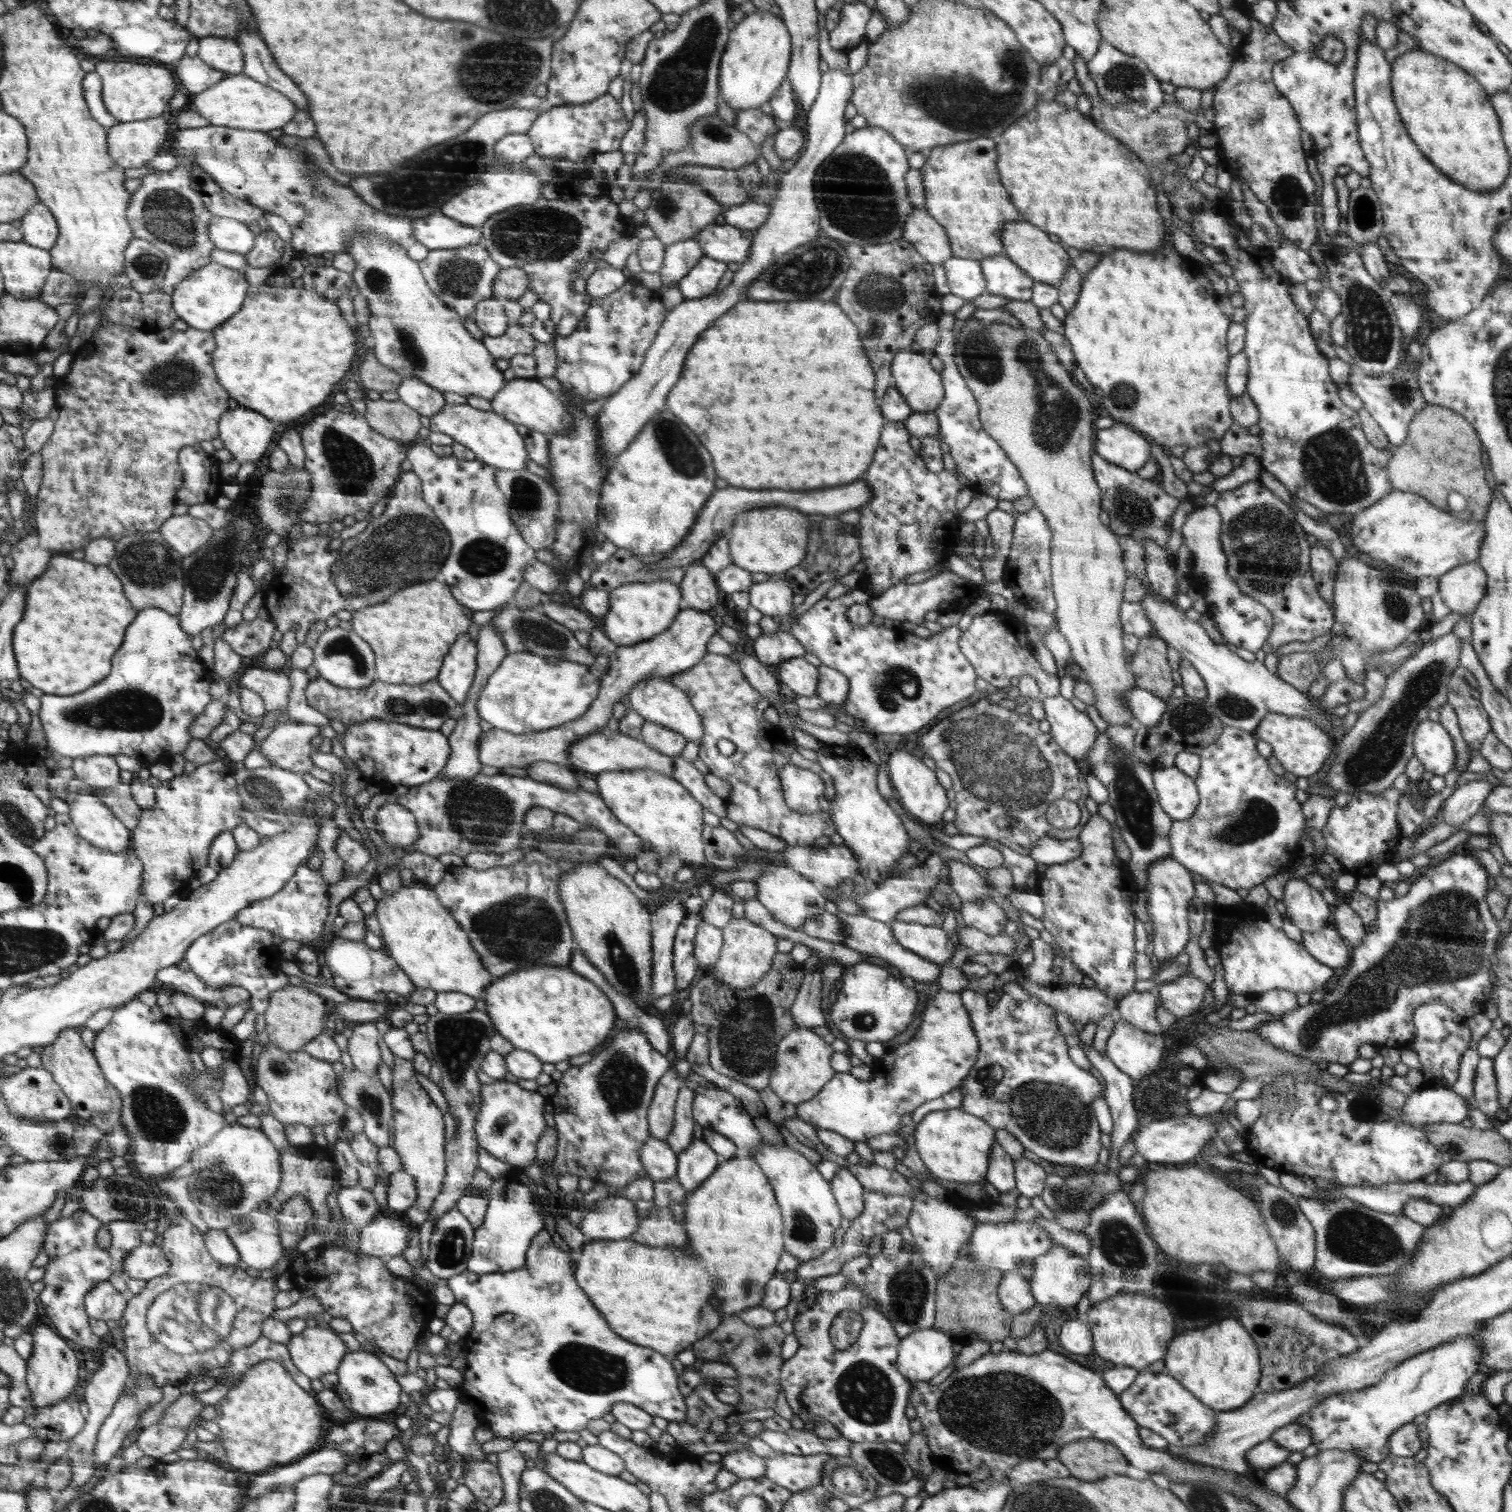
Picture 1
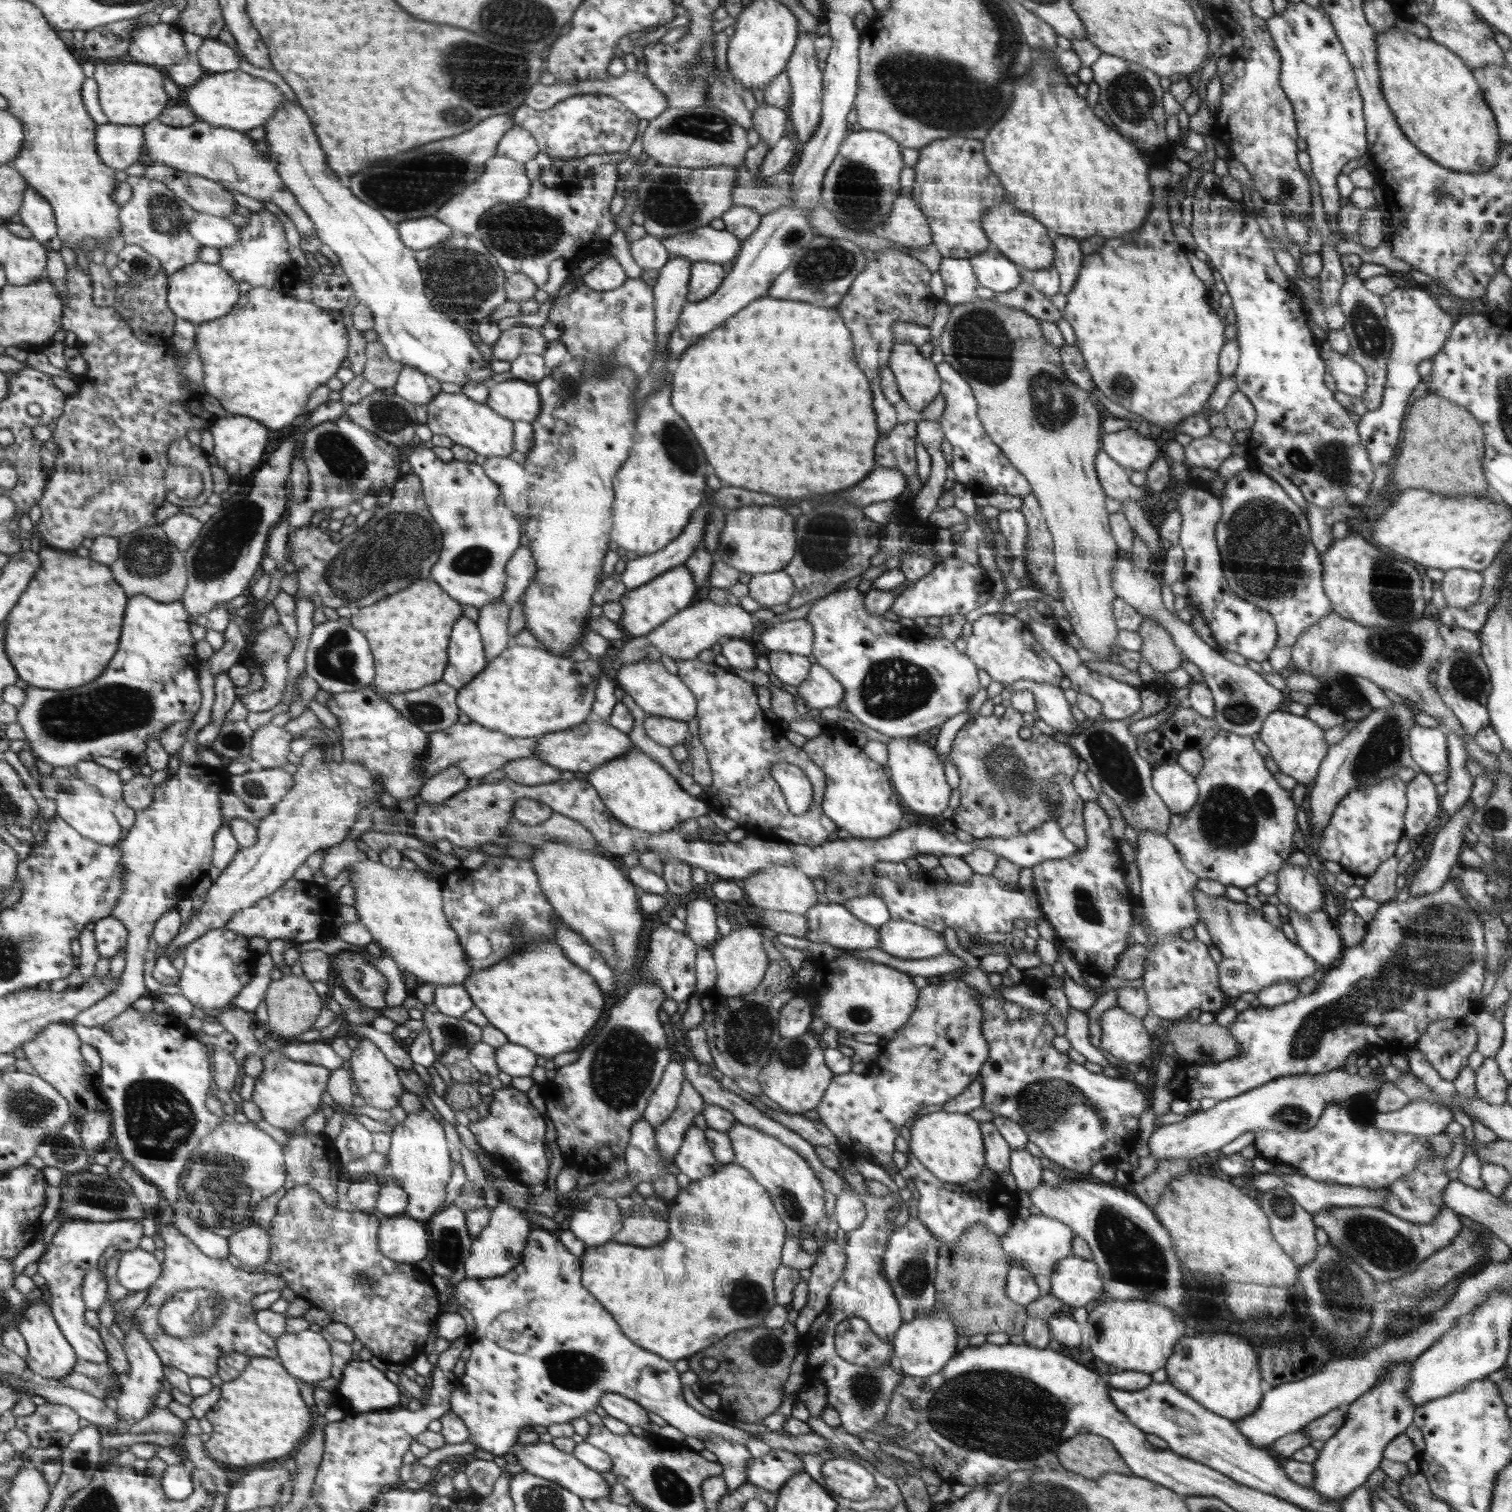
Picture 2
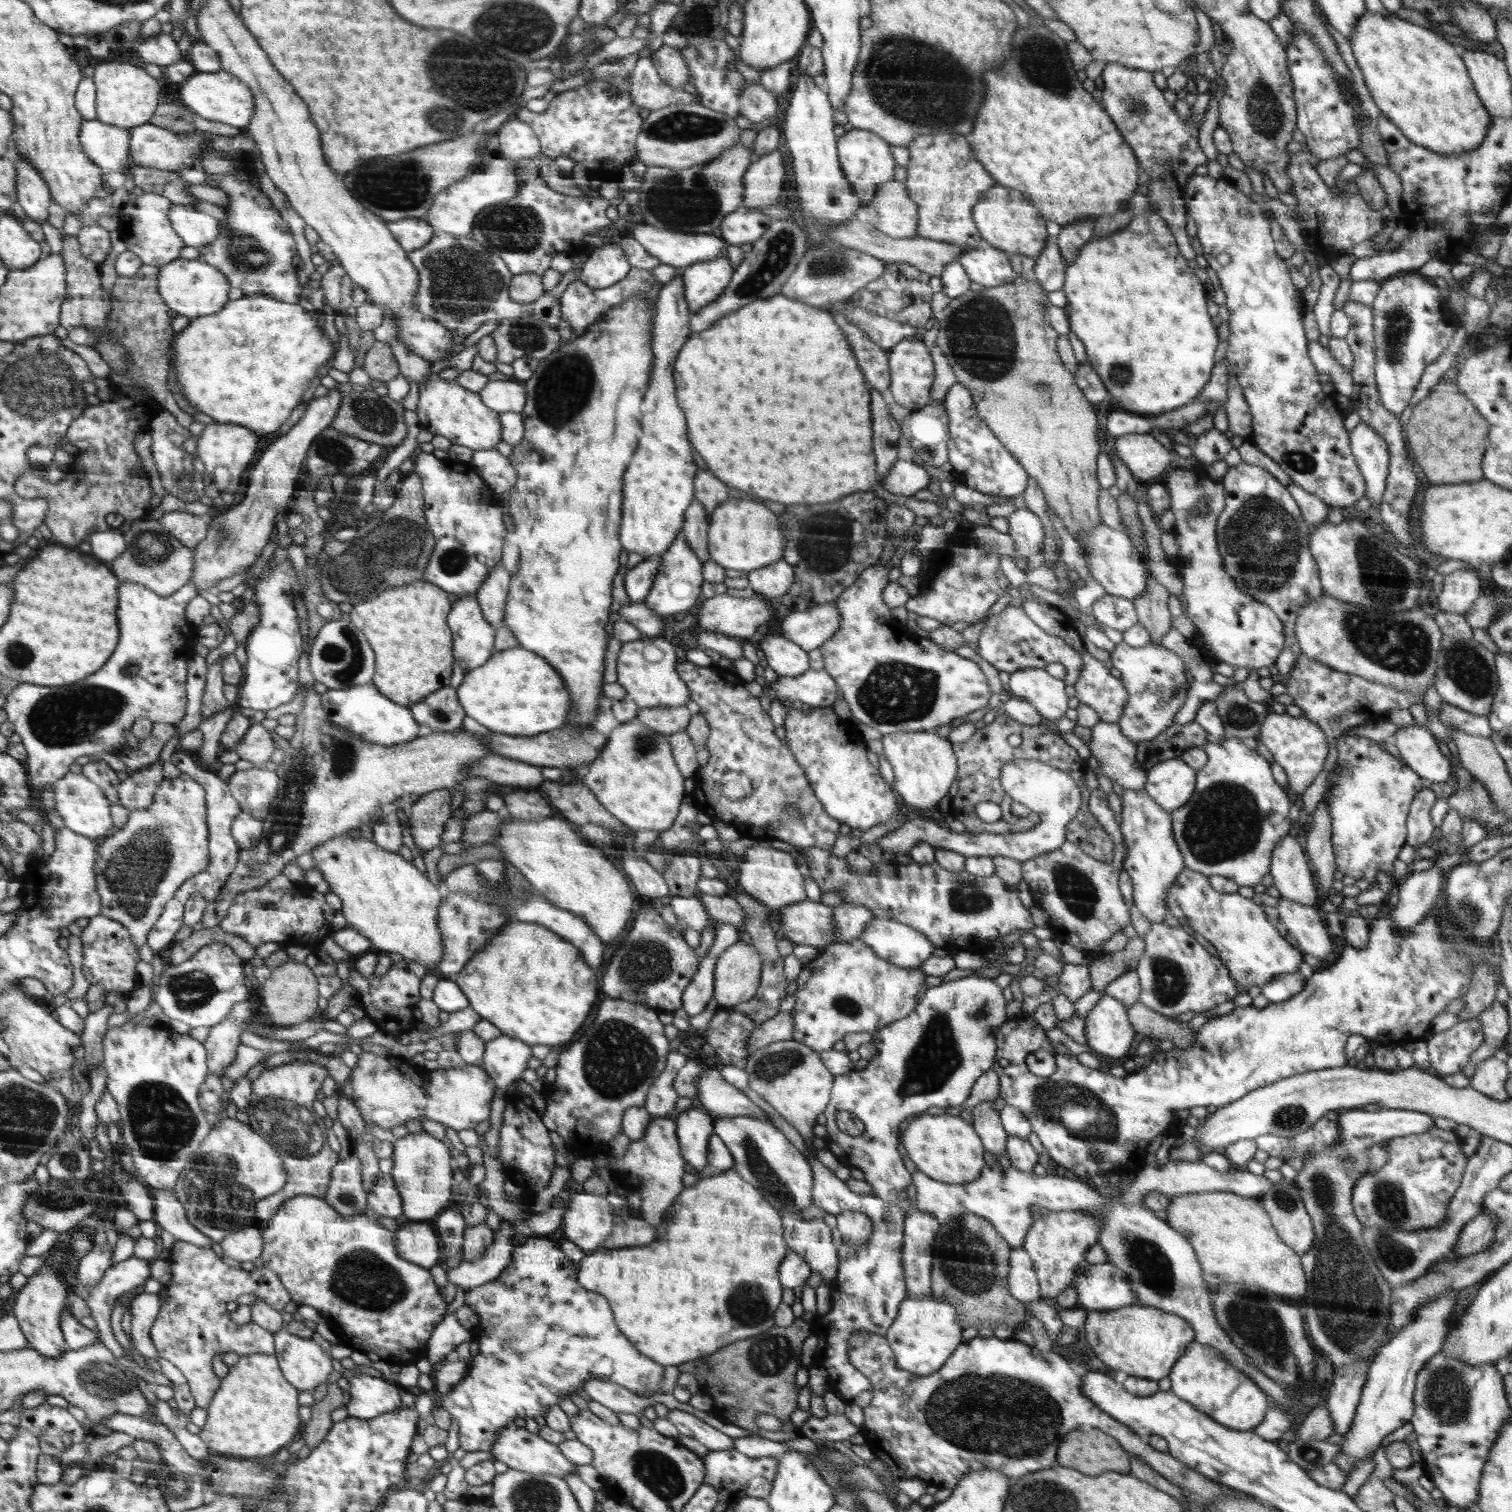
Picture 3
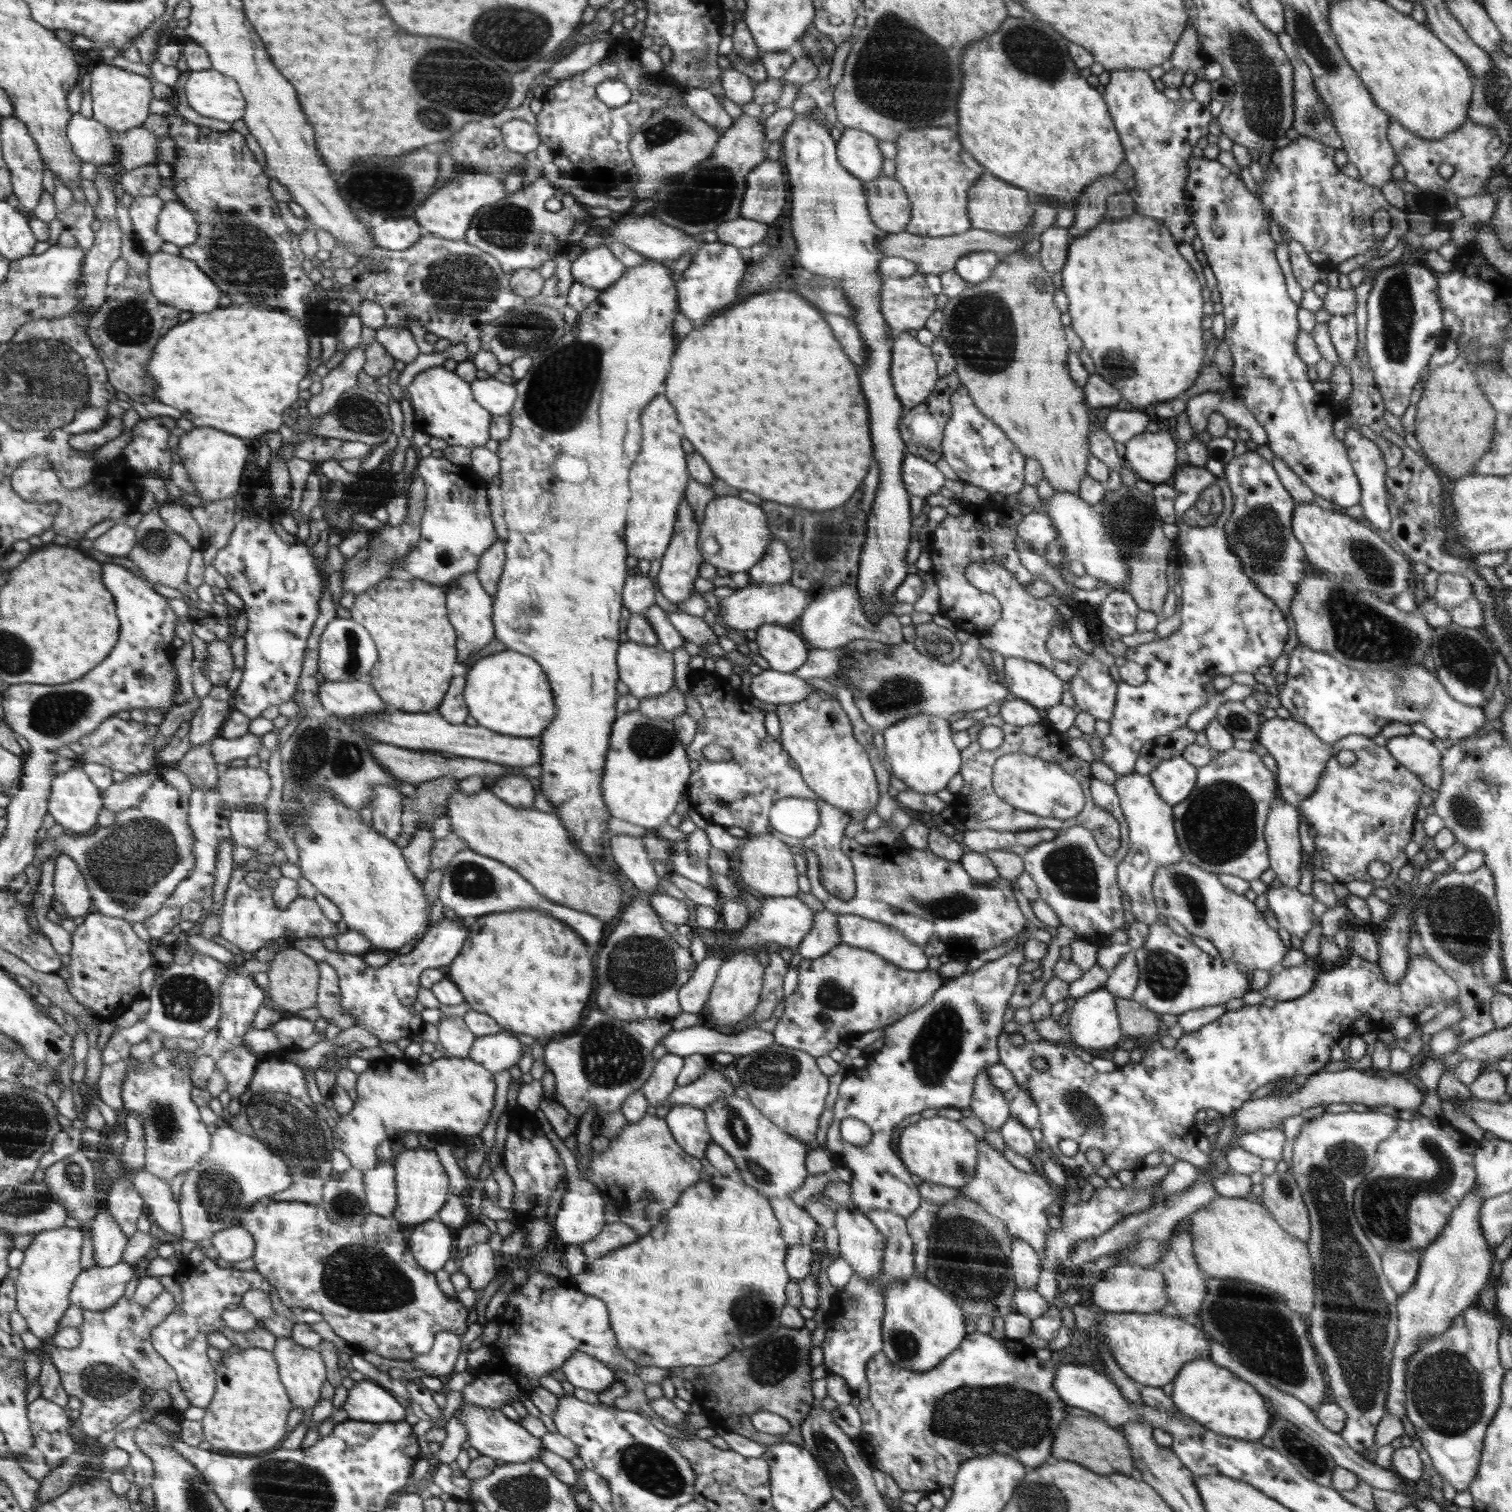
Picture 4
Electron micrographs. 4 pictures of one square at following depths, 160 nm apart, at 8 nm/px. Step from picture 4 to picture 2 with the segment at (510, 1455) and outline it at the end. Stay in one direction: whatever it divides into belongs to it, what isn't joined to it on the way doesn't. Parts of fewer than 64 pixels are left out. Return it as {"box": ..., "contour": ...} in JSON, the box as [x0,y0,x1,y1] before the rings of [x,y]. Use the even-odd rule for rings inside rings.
{"box":[509,1438,611,1499],"contour":[[[542,1438],[538,1444],[532,1445],[520,1445],[520,1441],[517,1441],[509,1454],[516,1456],[516,1463],[519,1463],[526,1472],[554,1481],[570,1489],[570,1492],[577,1493],[581,1498],[609,1499],[611,1486],[606,1483],[601,1473],[590,1468],[589,1465],[582,1464],[582,1461],[571,1453],[562,1452],[556,1445],[550,1443],[549,1438]]]}

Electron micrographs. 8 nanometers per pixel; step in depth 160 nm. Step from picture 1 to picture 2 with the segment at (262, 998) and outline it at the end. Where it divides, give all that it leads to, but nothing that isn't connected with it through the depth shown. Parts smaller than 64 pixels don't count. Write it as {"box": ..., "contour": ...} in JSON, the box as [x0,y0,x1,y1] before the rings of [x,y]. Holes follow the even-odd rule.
{"box":[177,926,262,1012],"contour":[[[224,926],[206,932],[182,949],[186,964],[177,985],[180,986],[180,995],[188,1000],[189,1009],[214,1008],[220,1012],[232,1007],[232,999],[252,980],[262,959],[248,946],[249,938]]]}

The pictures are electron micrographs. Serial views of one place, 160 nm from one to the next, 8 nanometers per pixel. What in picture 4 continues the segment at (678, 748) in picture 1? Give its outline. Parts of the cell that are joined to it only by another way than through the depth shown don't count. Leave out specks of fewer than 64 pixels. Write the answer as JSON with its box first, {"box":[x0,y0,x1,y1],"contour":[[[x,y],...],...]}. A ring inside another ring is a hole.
{"box":[637,686,688,722],"contour":[[[674,686],[673,691],[666,695],[642,699],[637,710],[652,719],[662,718],[673,722],[688,712],[688,703],[682,692]]]}

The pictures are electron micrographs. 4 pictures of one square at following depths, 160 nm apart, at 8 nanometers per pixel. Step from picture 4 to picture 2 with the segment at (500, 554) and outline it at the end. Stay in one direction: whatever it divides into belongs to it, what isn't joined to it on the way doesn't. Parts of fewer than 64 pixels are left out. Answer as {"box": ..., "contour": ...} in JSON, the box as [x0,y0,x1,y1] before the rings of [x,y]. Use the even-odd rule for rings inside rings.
{"box":[476,596,512,666],"contour":[[[502,596],[486,604],[485,607],[479,608],[480,614],[476,623],[486,648],[487,666],[500,656],[509,644],[507,624],[511,608],[512,606],[508,606],[503,601]]]}

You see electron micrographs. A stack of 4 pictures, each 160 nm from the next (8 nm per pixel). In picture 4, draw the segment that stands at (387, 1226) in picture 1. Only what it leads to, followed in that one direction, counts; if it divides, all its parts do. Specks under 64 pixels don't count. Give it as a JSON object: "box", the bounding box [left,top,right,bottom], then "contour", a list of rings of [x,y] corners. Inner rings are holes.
{"box":[410,1219,456,1272],"contour":[[[439,1219],[411,1228],[410,1249],[422,1268],[436,1272],[454,1255],[456,1231],[442,1225]]]}

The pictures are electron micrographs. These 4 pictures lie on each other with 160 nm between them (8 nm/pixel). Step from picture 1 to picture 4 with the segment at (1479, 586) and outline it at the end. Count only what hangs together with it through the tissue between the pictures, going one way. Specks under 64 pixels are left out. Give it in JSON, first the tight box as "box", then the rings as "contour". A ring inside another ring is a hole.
{"box":[1432,573,1473,611],"contour":[[[1440,573],[1436,593],[1432,596],[1435,603],[1447,611],[1460,606],[1473,594],[1470,581],[1458,573]]]}

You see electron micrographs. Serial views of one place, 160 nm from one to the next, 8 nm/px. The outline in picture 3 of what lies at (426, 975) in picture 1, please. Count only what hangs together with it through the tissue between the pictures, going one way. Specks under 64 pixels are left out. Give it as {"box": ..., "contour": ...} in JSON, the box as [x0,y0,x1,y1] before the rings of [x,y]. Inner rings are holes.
{"box":[311,831,445,974],"contour":[[[354,831],[327,840],[311,851],[316,862],[316,869],[324,875],[326,882],[331,886],[342,901],[341,912],[350,927],[354,927],[360,934],[363,934],[373,944],[373,951],[383,954],[398,953],[404,961],[412,961],[420,965],[426,965],[428,973],[440,974],[436,969],[445,955],[445,944],[438,928],[438,915],[442,896],[434,882],[427,874],[414,868],[410,862],[406,862],[398,854],[390,854],[390,850],[382,848],[376,841],[365,837],[356,837]]]}

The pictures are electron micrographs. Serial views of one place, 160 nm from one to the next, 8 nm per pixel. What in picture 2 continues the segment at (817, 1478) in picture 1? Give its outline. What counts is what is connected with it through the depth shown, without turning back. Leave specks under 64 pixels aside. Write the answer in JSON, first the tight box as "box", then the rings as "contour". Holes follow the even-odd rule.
{"box":[746,1449,804,1492],"contour":[[[772,1449],[763,1457],[751,1457],[747,1464],[746,1481],[770,1492],[778,1492],[802,1470],[804,1465],[798,1455],[787,1450]]]}

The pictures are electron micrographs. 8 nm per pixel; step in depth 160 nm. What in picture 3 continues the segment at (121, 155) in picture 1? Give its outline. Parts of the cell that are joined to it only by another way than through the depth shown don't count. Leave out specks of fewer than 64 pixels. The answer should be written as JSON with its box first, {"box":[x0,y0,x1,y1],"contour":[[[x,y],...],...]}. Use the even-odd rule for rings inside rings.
{"box":[81,119,131,171],"contour":[[[100,119],[87,120],[83,124],[81,141],[86,154],[99,164],[103,171],[128,171],[130,165],[131,129],[106,124]]]}

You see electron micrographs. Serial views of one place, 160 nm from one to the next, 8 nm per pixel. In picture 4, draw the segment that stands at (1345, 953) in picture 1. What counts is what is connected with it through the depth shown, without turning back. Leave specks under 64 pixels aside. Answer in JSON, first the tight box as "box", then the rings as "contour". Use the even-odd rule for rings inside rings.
{"box":[1264,886,1317,939],"contour":[[[1289,886],[1276,889],[1268,887],[1264,893],[1268,908],[1274,912],[1280,924],[1294,936],[1303,939],[1317,923],[1313,916],[1312,905],[1316,902],[1313,895],[1303,894]]]}

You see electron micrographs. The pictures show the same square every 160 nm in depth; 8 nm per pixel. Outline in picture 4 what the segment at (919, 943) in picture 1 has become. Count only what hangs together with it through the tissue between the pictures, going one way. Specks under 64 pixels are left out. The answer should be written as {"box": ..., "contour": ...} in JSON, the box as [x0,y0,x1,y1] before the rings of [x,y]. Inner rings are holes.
{"box":[837,915,929,971],"contour":[[[839,915],[837,923],[842,944],[869,949],[879,956],[884,957],[890,964],[897,965],[899,968],[904,968],[909,971],[928,970],[929,957],[926,956],[924,949],[920,948],[913,941],[908,940],[895,926],[856,915]]]}

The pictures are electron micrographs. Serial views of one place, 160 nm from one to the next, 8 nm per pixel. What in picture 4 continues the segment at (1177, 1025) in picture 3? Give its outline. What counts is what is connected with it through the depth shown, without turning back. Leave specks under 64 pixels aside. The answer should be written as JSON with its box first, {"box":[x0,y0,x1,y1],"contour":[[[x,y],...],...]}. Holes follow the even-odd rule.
{"box":[1115,997,1163,1038],"contour":[[[1115,997],[1117,1016],[1127,1038],[1163,1033],[1160,1016],[1134,999]]]}

